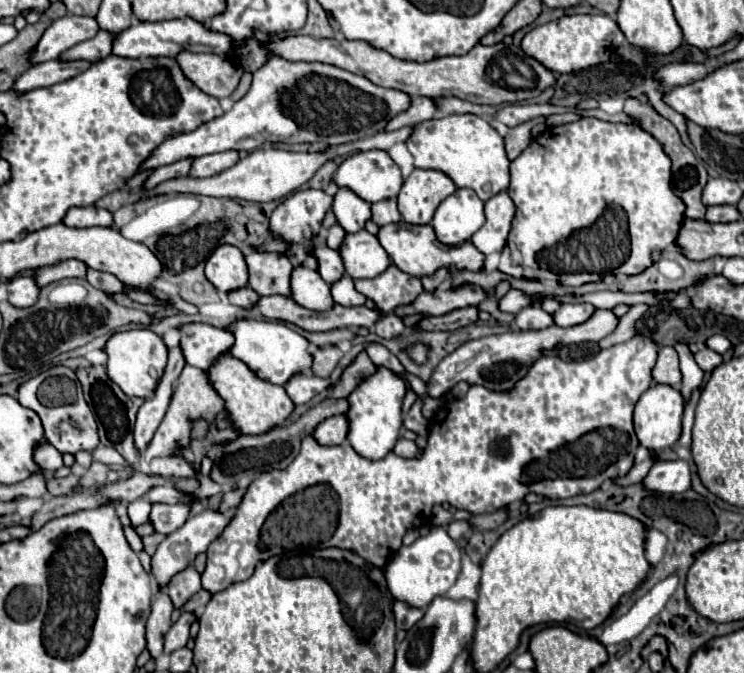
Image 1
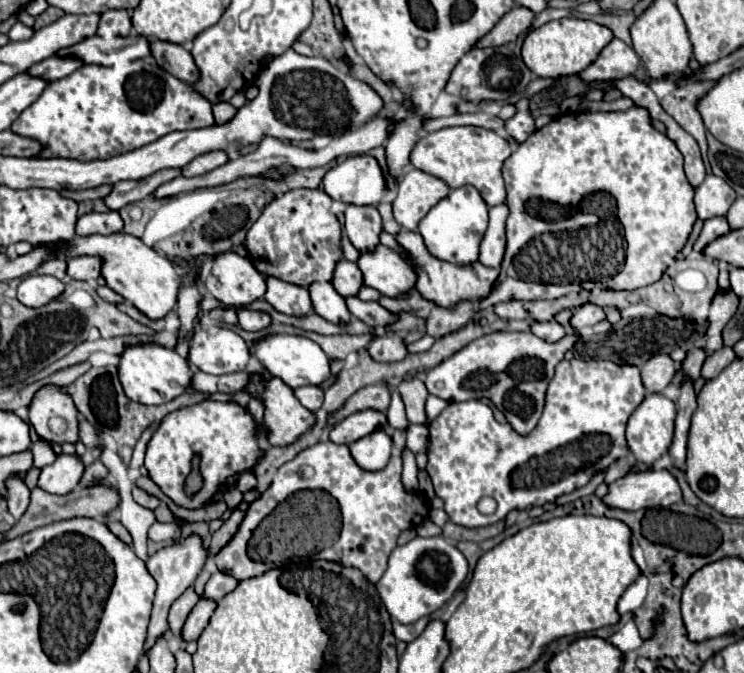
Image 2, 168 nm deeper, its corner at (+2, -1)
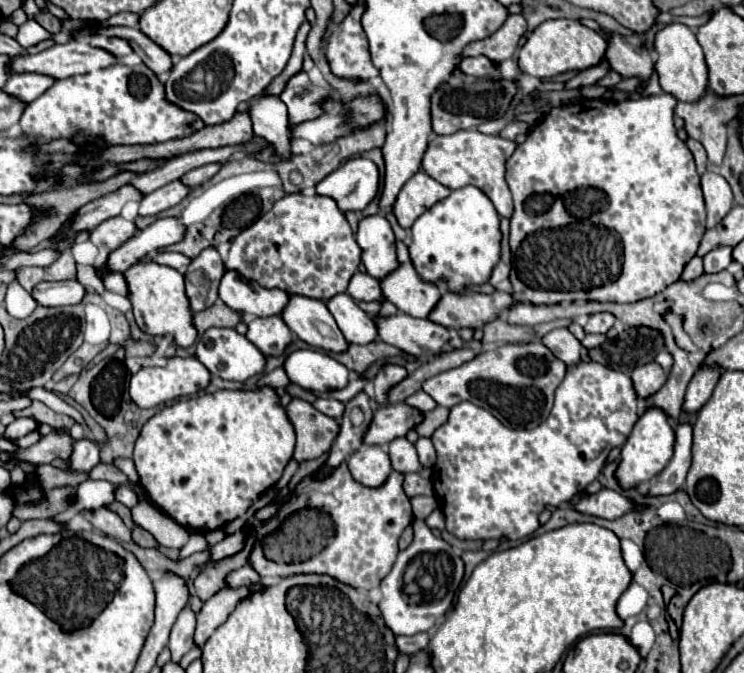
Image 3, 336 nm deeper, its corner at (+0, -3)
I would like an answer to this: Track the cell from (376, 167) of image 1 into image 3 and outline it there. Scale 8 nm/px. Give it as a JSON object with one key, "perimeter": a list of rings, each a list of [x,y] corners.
{"perimeter":[[[361,156],[347,160],[317,184],[317,194],[333,198],[343,212],[365,210],[367,204],[377,196],[377,192],[379,192],[379,170],[369,158],[361,158]]]}

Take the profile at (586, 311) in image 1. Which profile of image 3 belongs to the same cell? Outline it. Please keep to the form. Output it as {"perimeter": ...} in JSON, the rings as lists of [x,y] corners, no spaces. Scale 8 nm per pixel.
{"perimeter":[[[601,312],[601,314],[591,314],[589,322],[585,324],[585,332],[591,334],[607,334],[607,330],[613,326],[615,316],[609,312]]]}

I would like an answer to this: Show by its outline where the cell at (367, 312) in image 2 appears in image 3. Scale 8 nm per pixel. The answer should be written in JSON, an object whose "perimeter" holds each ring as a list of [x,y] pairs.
{"perimeter":[[[409,314],[395,316],[373,316],[377,334],[383,342],[397,346],[411,356],[433,358],[439,348],[449,340],[445,326],[435,324],[427,318],[413,318]]]}

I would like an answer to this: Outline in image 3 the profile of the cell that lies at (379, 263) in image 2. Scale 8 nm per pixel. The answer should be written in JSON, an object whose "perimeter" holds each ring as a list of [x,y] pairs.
{"perimeter":[[[399,264],[397,270],[381,278],[379,284],[385,300],[393,302],[401,312],[417,318],[427,318],[441,298],[441,290],[433,282],[425,282],[411,264]]]}

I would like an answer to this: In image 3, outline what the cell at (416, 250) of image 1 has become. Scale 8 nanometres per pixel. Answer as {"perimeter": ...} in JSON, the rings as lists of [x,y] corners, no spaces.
{"perimeter":[[[495,288],[493,294],[445,292],[431,310],[429,320],[449,328],[463,328],[463,326],[481,328],[485,322],[493,320],[499,312],[507,310],[511,304],[513,304],[511,294],[499,288]]]}

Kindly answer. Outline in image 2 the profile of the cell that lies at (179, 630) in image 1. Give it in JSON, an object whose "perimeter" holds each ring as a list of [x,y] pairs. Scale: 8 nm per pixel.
{"perimeter":[[[201,598],[195,604],[195,608],[191,610],[191,614],[189,614],[189,618],[187,618],[185,626],[183,626],[183,638],[187,642],[197,640],[201,636],[201,632],[205,630],[205,626],[207,626],[207,622],[209,622],[215,608],[217,608],[217,602],[209,600],[209,598]]]}

